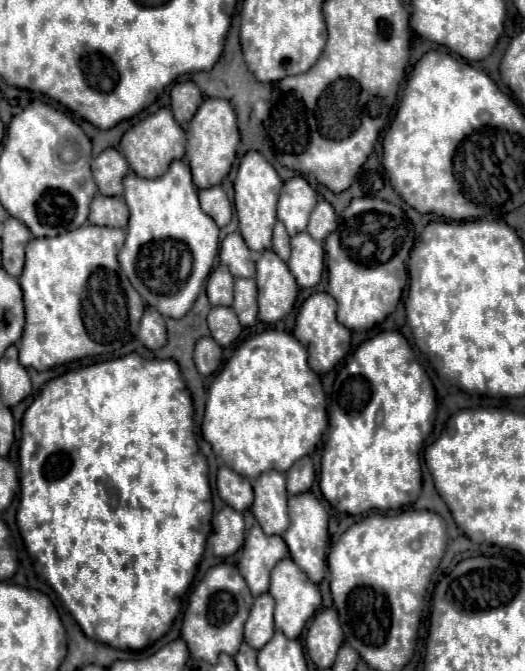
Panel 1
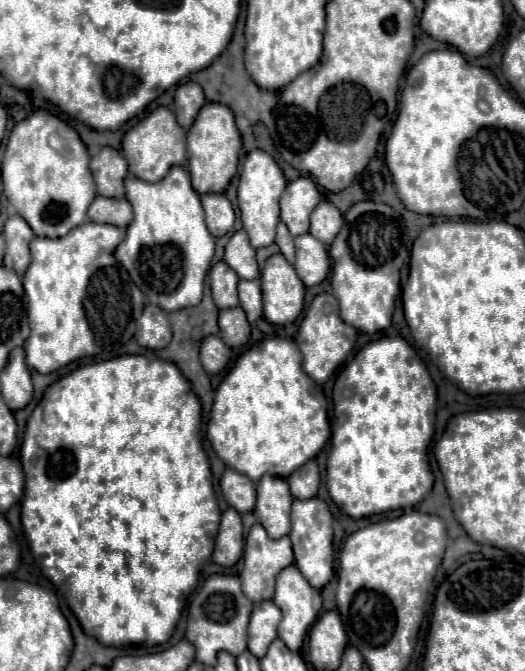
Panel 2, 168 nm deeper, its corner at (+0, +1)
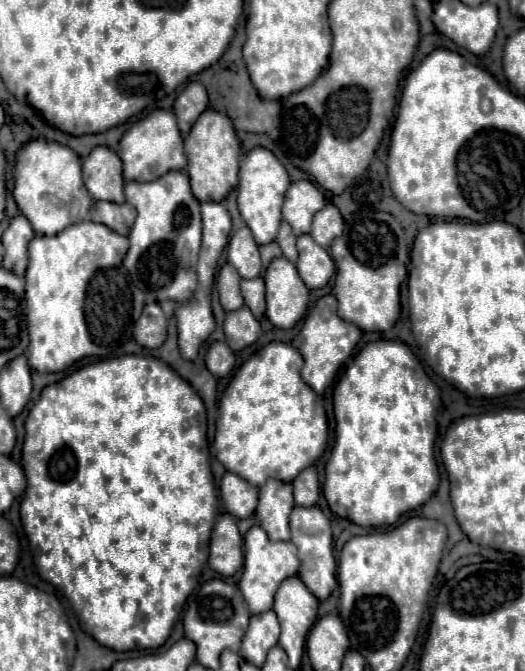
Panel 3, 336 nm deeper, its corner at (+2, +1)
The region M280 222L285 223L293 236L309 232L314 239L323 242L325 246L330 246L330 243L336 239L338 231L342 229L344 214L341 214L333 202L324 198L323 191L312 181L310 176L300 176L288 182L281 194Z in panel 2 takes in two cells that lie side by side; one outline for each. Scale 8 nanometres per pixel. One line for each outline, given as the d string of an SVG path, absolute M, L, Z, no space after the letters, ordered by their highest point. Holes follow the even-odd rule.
M300 176L288 182L280 197L280 222L285 223L293 236L308 233L311 214L324 199L323 191L312 181L310 176Z
M324 199L311 214L308 232L314 239L323 242L325 246L330 246L336 239L338 231L342 229L342 224L344 224L344 214L341 214L333 202Z

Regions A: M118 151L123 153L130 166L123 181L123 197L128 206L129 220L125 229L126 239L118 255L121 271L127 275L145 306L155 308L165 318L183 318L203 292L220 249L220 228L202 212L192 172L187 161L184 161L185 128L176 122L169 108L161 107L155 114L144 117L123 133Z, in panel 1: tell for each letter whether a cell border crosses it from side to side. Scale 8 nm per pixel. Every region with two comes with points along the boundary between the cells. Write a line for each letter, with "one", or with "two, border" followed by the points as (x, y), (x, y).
A: two, border (183, 159), (175, 159), (157, 177), (140, 177), (134, 171), (130, 171)

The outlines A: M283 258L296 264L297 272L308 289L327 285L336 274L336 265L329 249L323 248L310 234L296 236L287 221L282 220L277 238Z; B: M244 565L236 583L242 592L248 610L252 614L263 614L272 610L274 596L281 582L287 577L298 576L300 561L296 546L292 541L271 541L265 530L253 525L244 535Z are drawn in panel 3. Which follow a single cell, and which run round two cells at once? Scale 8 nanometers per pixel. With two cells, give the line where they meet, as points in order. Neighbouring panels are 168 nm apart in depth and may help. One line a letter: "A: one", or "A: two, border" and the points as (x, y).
A: two, border (296, 236), (296, 250), (296, 263)
B: one

